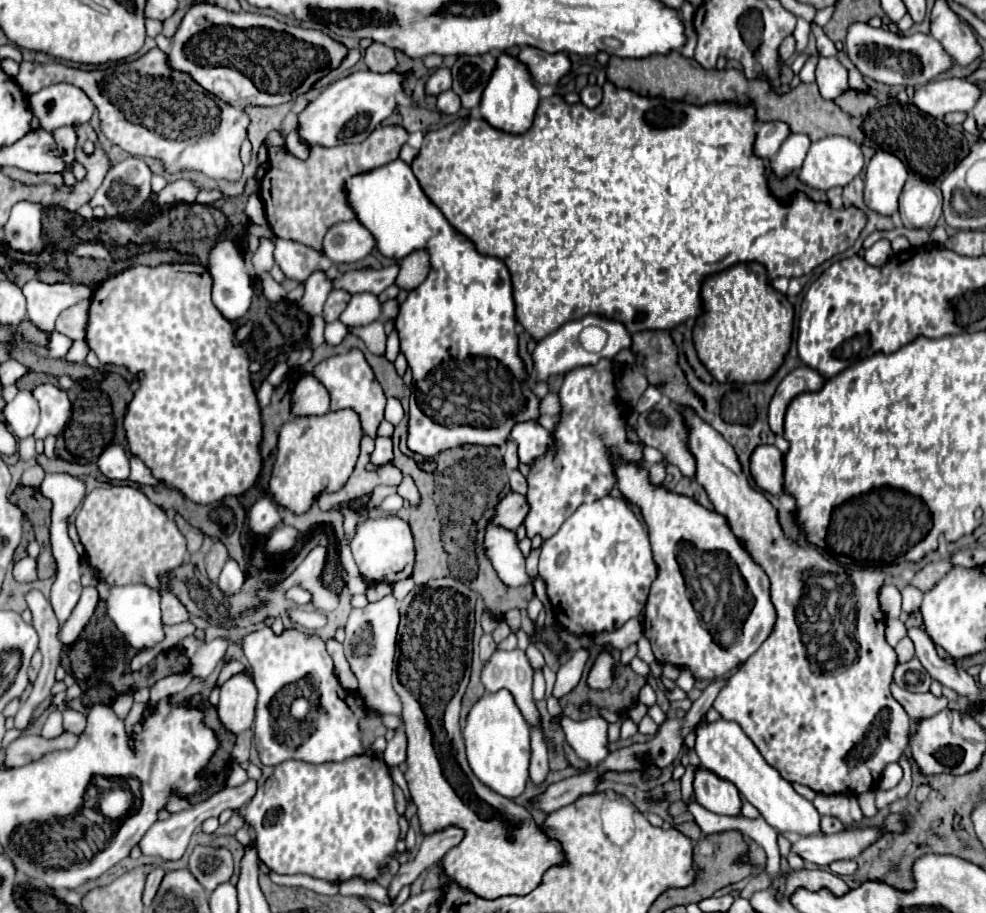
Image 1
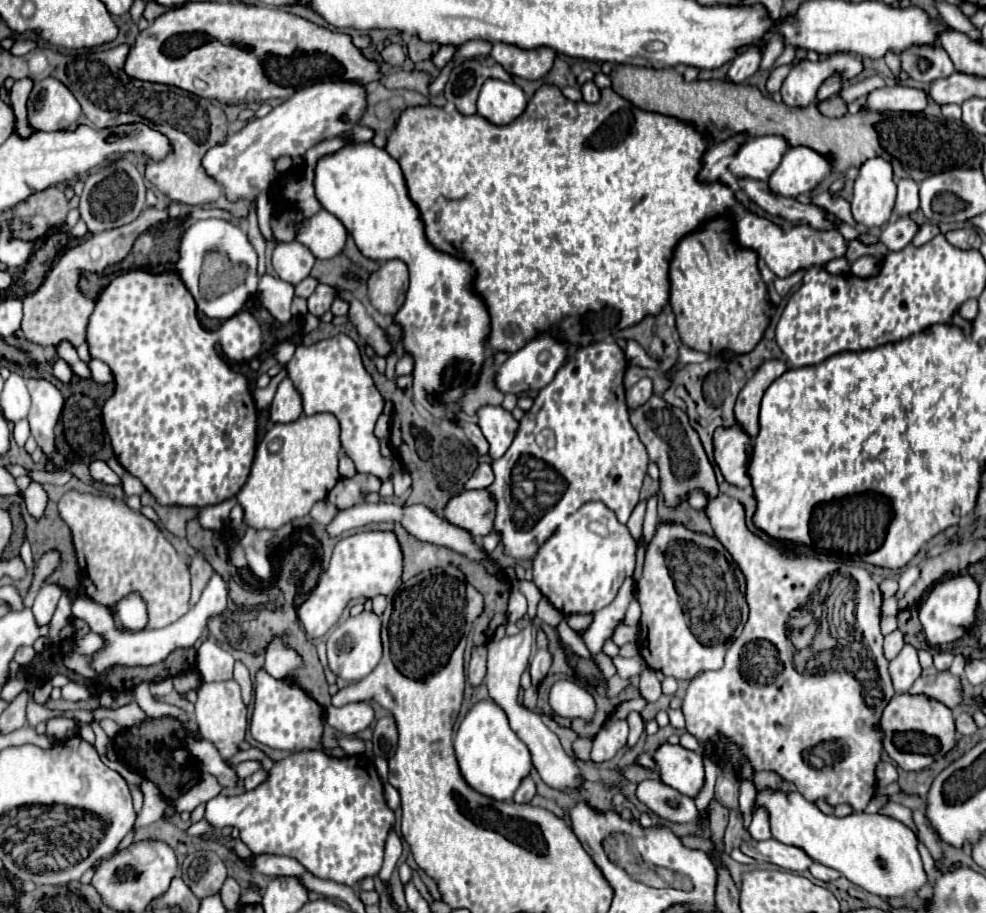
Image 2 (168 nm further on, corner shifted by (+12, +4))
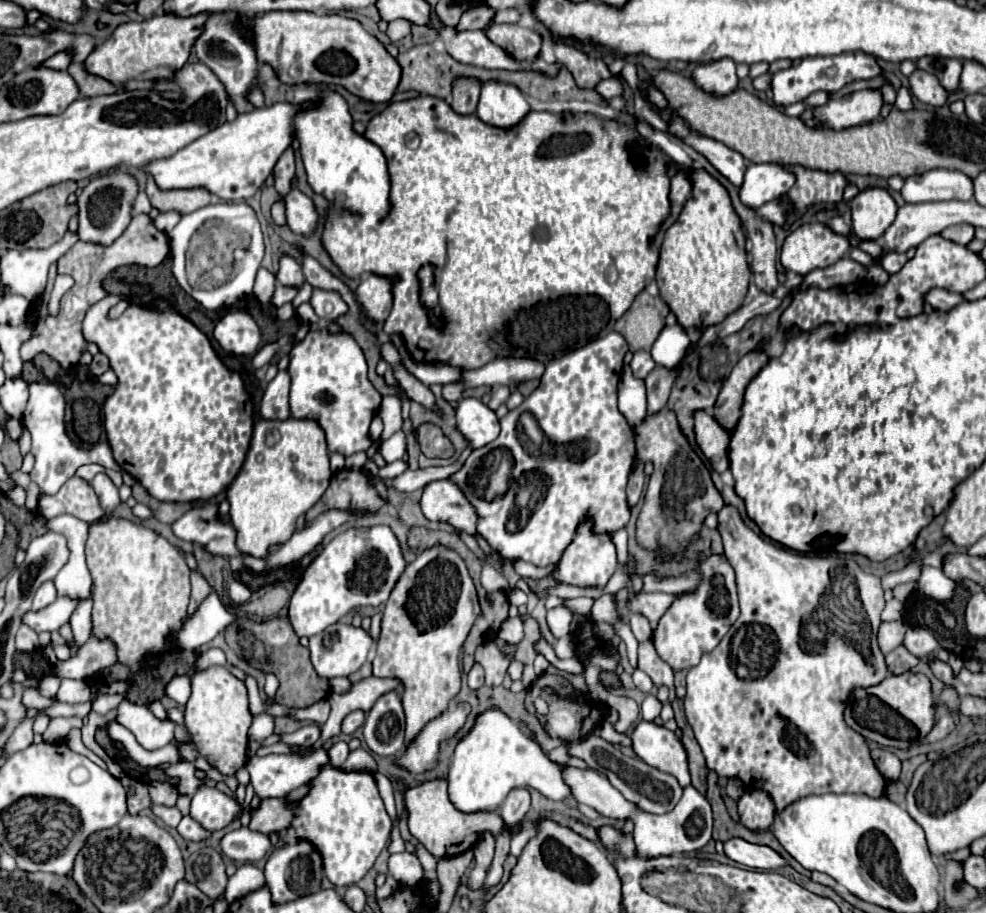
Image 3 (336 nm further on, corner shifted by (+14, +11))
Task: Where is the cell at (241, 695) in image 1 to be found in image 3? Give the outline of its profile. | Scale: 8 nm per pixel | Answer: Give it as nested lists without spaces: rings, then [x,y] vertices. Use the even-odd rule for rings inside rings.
[[[212,666],[204,672],[194,672],[192,696],[184,710],[184,726],[190,732],[192,742],[178,746],[180,754],[184,760],[190,762],[196,760],[196,756],[204,756],[222,774],[232,776],[238,768],[246,764],[250,722],[252,716],[248,710],[248,696],[242,680],[232,676],[226,666]]]

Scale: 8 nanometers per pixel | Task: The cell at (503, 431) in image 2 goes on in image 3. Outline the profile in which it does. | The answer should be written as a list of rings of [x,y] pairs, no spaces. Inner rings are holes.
[[[462,398],[456,406],[456,428],[472,442],[472,448],[482,448],[498,438],[500,420],[482,400]]]

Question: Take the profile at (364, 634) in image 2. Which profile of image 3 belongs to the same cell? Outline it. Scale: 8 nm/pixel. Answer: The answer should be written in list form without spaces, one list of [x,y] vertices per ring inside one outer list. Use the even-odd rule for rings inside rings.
[[[336,622],[336,624],[328,626],[324,632],[312,636],[308,648],[310,648],[312,664],[318,672],[318,676],[334,678],[334,676],[350,676],[356,670],[360,670],[360,666],[366,662],[368,654],[374,650],[374,644],[376,644],[374,638],[364,628]]]

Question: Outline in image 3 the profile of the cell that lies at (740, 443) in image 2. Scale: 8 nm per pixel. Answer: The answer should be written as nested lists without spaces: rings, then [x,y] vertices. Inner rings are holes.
[[[712,408],[694,414],[694,430],[696,430],[696,442],[702,448],[708,462],[712,464],[712,468],[720,474],[726,472],[730,468],[730,458],[728,458],[730,432],[722,428]]]

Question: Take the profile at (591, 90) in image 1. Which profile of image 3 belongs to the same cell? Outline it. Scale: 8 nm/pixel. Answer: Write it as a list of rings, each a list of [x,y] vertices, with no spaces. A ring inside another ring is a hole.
[[[608,78],[608,80],[600,80],[594,88],[602,98],[614,98],[622,94],[622,82],[620,78]]]

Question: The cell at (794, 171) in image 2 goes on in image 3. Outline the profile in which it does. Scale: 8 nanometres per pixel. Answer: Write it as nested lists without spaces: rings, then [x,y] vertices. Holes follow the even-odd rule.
[[[750,164],[746,170],[746,180],[740,188],[740,198],[746,206],[760,208],[762,204],[790,192],[794,182],[796,176],[784,164]]]

